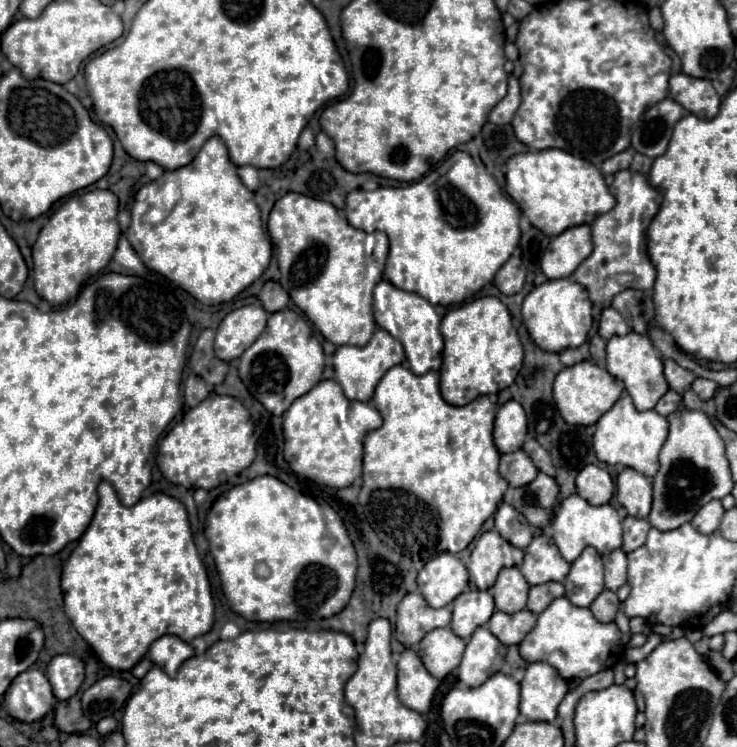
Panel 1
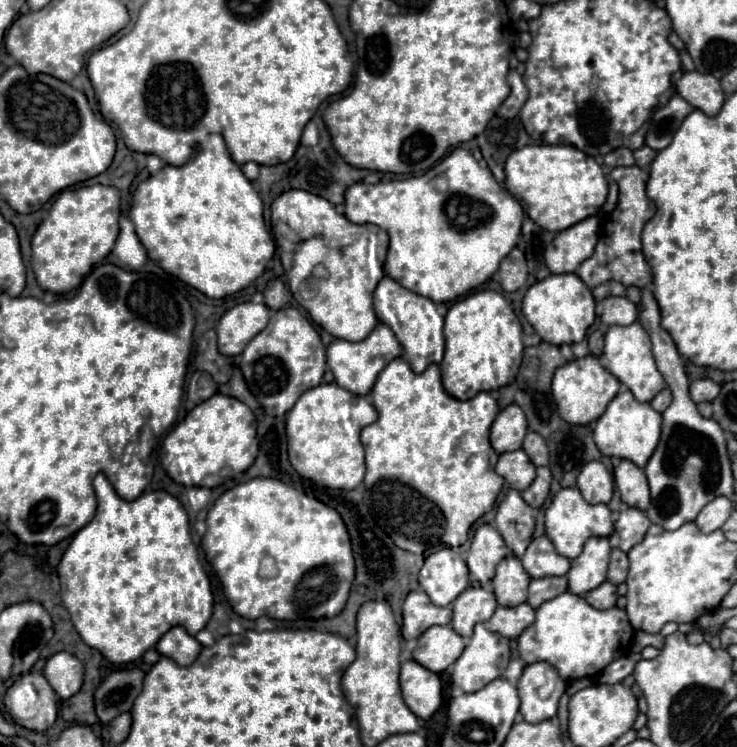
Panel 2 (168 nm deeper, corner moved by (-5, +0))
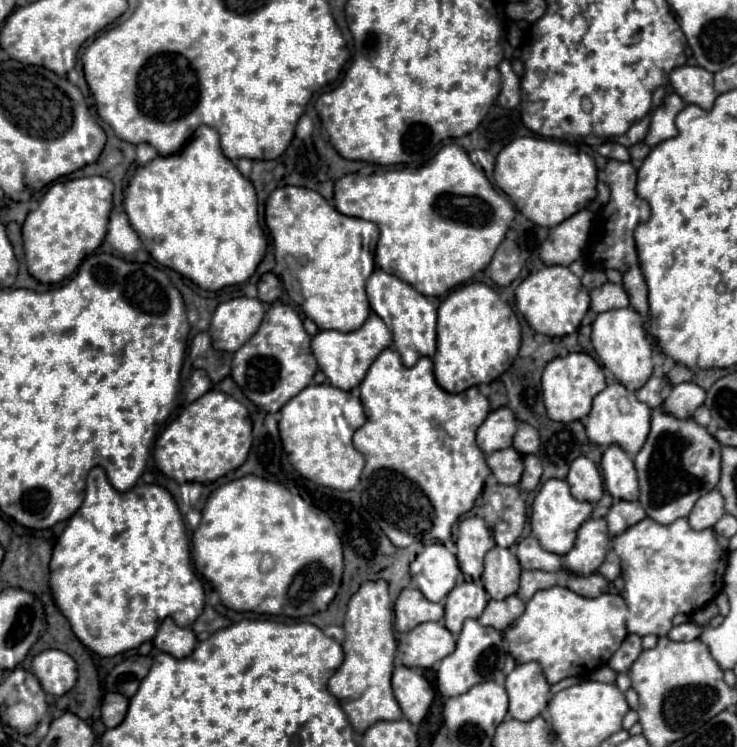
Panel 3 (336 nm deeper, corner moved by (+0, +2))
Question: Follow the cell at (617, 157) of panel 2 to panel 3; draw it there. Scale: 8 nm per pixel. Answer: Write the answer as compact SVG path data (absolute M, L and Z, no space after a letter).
M606 142L600 146L598 150L604 158L614 158L614 160L620 160L620 162L628 162L630 160L630 154L628 154L628 148L624 148L622 144L618 142Z

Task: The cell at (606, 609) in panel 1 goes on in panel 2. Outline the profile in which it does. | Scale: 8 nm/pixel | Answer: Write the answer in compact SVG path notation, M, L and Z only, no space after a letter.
M603 582L601 586L593 588L593 592L587 592L583 598L585 598L587 604L591 604L593 608L597 608L597 610L607 610L607 608L615 606L615 602L617 602L617 588L615 588L615 584Z

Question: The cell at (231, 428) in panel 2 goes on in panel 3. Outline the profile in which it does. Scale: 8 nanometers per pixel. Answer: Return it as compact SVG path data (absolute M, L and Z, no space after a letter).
M210 390L188 404L154 444L154 462L160 472L178 484L210 482L244 464L252 447L252 422L244 404L232 396Z

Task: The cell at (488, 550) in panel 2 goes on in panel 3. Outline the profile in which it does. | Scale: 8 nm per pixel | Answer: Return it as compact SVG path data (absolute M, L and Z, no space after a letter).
M474 516L474 518L464 518L460 522L458 540L456 540L458 548L456 558L464 574L478 580L484 570L484 556L494 546L496 542L492 538L492 532L488 530L488 524L482 518Z

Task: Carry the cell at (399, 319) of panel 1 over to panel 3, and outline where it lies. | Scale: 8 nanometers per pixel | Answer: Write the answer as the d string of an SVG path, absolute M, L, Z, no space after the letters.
M380 268L374 270L374 274L368 278L366 294L368 294L372 312L378 314L390 328L393 338L391 347L402 356L404 366L414 366L420 358L434 356L436 352L436 308L426 296L418 294L412 286L408 286L406 282L400 282L400 278Z

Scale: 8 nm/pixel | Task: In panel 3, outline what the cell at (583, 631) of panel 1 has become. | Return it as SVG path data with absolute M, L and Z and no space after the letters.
M552 586L548 590L540 590L532 596L532 600L526 604L526 612L504 632L504 638L508 640L510 654L516 662L540 662L544 676L550 684L560 682L568 676L586 676L588 672L596 670L598 666L604 666L610 656L620 648L620 644L626 638L626 602L622 596L614 594L602 594L600 598L584 598L572 592L570 588Z

